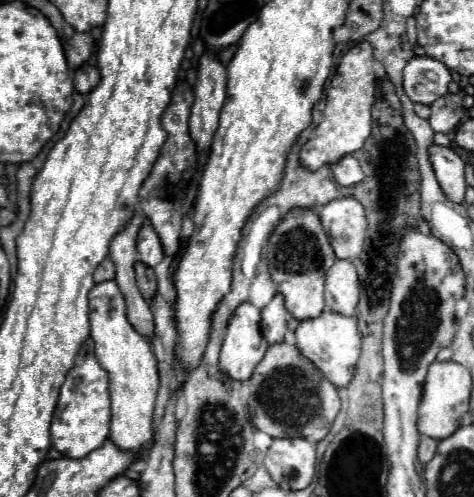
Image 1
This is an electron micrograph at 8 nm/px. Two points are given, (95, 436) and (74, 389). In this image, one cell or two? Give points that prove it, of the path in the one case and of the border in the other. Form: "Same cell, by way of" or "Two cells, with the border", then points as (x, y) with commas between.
Same cell, by way of (100, 433)

